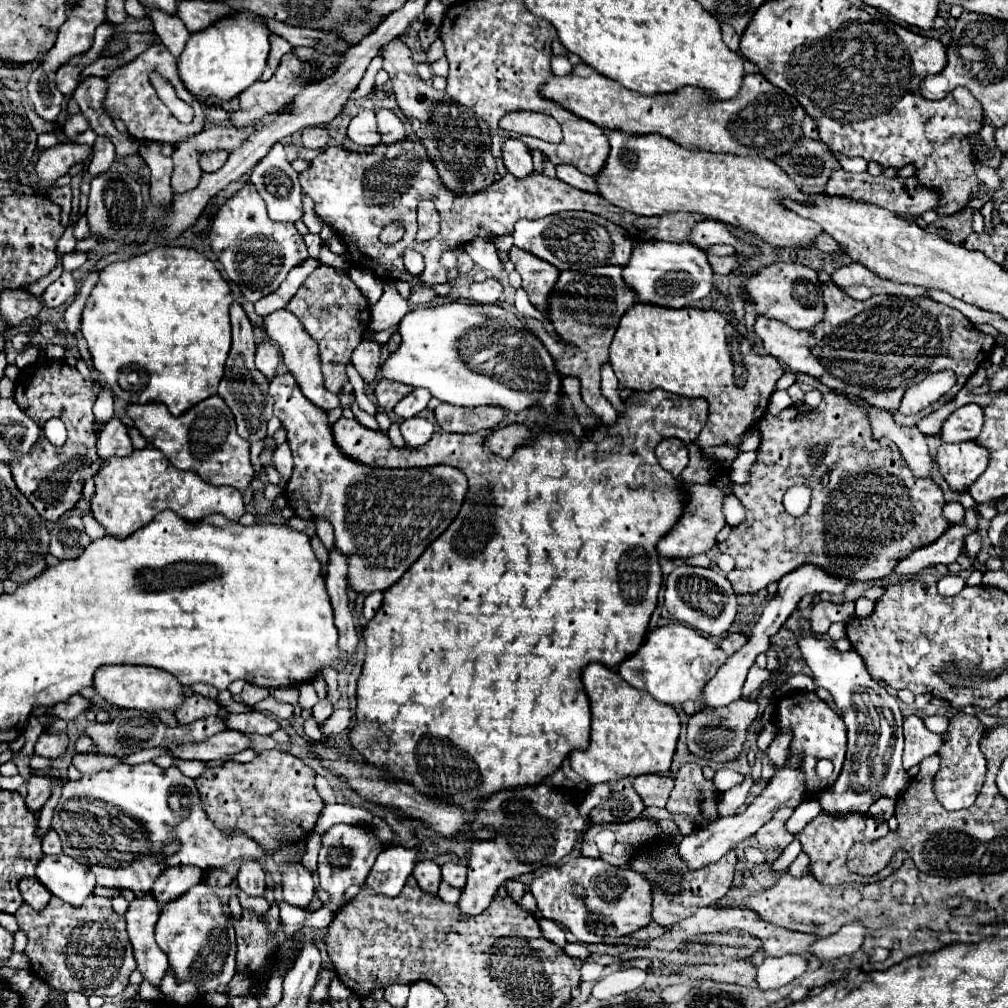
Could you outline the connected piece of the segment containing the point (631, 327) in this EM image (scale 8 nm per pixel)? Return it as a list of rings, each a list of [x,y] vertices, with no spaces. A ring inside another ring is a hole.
[[[635,302],[621,316],[613,342],[609,346],[609,362],[623,388],[643,392],[663,388],[667,392],[687,398],[703,396],[709,402],[709,420],[697,438],[697,444],[703,450],[725,444],[737,448],[741,444],[741,436],[749,432],[753,426],[757,426],[763,414],[767,414],[775,382],[783,376],[783,368],[779,366],[777,358],[757,354],[753,344],[745,336],[741,336],[719,312],[699,308],[665,310],[661,306],[641,306],[641,302]]]

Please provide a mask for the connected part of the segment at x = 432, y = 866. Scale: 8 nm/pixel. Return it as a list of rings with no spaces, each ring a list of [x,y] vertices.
[[[433,860],[417,862],[413,876],[415,876],[415,880],[417,880],[417,884],[421,886],[423,892],[437,894],[439,882],[441,882],[441,868],[439,868],[437,862],[433,862]]]

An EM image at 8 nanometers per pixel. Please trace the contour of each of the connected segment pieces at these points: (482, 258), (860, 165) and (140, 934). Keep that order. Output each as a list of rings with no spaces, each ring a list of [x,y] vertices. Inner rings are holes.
[[[475,238],[471,242],[465,244],[465,252],[473,258],[473,262],[477,266],[481,266],[483,270],[489,272],[497,272],[501,270],[501,260],[499,260],[499,252],[493,244],[493,240],[489,238]]]
[[[835,156],[839,158],[841,166],[849,172],[863,172],[865,170],[865,160],[863,158],[845,158],[845,156]]]
[[[147,894],[147,896],[131,902],[129,910],[125,914],[129,940],[135,950],[137,970],[143,974],[143,980],[149,980],[155,988],[161,986],[165,974],[169,972],[169,962],[165,958],[165,952],[157,946],[157,942],[153,938],[159,910],[161,908],[155,902],[155,898],[151,894]]]

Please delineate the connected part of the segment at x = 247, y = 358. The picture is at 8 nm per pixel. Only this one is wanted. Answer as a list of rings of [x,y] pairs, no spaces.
[[[239,302],[231,304],[231,328],[233,328],[233,344],[225,364],[225,376],[219,382],[219,396],[231,408],[237,422],[239,436],[249,442],[255,442],[267,436],[267,422],[273,416],[273,398],[269,398],[269,392],[267,392],[269,380],[255,368],[253,358],[255,358],[257,344],[255,344],[253,324]]]

